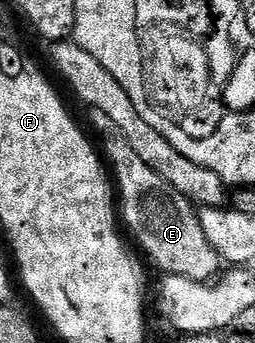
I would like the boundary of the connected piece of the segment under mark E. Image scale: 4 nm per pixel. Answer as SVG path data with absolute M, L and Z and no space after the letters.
M93 112L91 118L94 130L105 143L104 155L107 160L109 155L111 176L119 197L120 219L124 227L125 224L129 227L138 246L149 255L149 260L155 267L162 268L162 273L182 275L183 278L202 282L212 281L222 271L223 262L208 241L209 232L197 217L198 209L183 194L163 182L163 178L159 178L159 174L155 174L155 170L151 170L151 166L147 166L147 162L143 162L143 158L139 158L135 150L131 150L131 146L123 138L123 134L119 134L115 122L111 122L107 114Z

